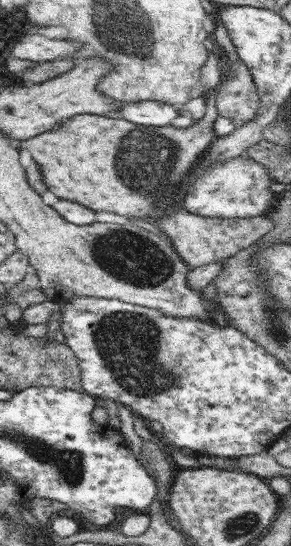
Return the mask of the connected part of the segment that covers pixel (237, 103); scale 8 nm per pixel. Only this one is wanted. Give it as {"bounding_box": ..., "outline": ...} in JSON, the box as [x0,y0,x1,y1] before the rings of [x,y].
{"bounding_box":[215,61,261,129],"outline":[[[231,61],[229,66],[230,76],[215,89],[216,113],[231,118],[235,129],[257,120],[261,99],[256,84],[253,84],[253,76],[242,61]]]}

